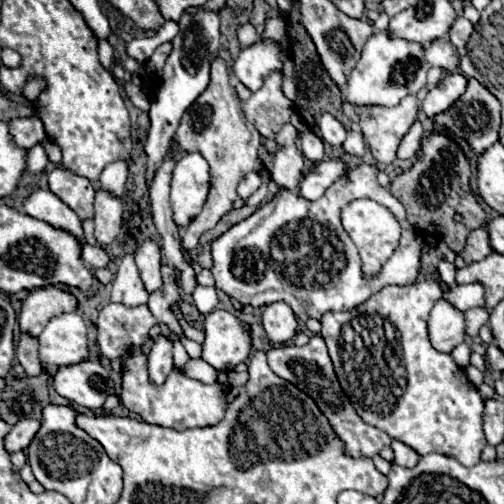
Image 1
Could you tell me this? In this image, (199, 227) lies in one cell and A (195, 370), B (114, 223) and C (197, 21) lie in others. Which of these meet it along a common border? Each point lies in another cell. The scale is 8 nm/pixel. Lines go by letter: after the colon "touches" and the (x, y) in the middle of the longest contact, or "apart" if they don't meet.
A: apart
B: apart
C: touches (193, 102)

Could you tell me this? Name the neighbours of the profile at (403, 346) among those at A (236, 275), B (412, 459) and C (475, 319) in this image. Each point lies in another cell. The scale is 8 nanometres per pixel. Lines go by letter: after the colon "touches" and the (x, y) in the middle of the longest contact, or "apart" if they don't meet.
A: touches (369, 298)
B: touches (408, 445)
C: apart

